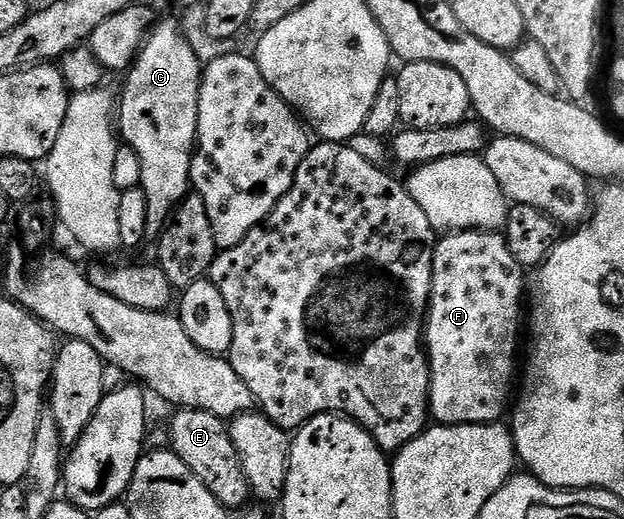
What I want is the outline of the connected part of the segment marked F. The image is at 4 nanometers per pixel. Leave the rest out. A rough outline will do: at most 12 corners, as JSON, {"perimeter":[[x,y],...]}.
{"perimeter":[[501,231],[435,243],[430,415],[511,403],[528,280]]}

